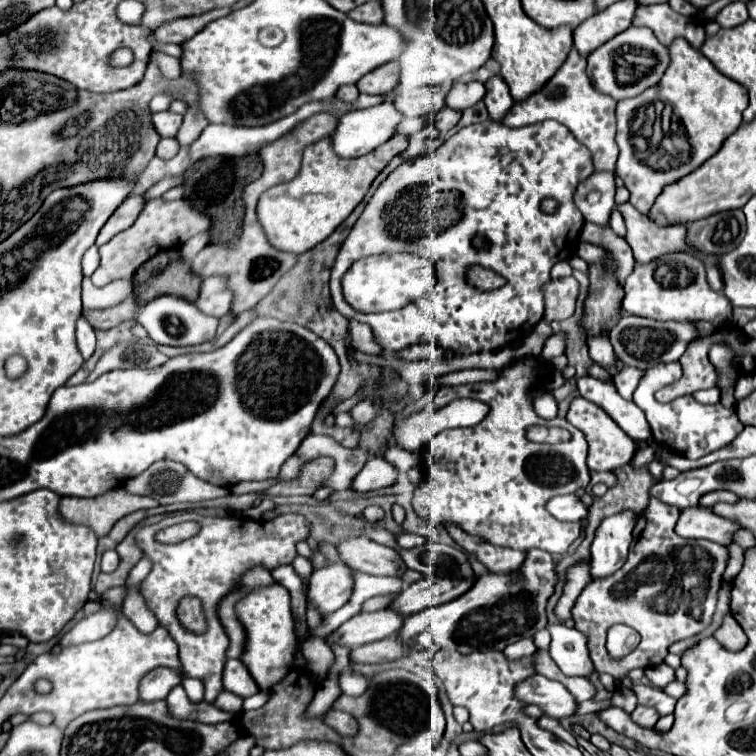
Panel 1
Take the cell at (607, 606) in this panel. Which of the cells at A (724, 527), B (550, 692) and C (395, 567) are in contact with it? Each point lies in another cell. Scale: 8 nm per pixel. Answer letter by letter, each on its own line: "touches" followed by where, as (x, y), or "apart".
A: touches (695, 538)
B: apart
C: apart

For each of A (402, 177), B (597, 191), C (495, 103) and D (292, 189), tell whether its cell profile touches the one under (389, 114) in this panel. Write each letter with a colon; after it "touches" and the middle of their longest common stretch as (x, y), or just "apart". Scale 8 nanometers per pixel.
A: apart
B: apart
C: apart
D: touches (361, 155)

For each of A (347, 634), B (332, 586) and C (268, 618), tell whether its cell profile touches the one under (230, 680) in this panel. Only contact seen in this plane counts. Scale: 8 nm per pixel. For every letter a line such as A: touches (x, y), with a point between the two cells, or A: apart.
A: apart
B: apart
C: touches (250, 674)

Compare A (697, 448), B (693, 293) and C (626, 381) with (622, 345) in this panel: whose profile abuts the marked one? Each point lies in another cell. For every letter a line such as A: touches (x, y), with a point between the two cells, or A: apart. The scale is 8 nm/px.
A: touches (662, 362)
B: touches (657, 319)
C: touches (635, 366)

